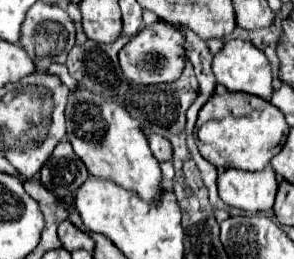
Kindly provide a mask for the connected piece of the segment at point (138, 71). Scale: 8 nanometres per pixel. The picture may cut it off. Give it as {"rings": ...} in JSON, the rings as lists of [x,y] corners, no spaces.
{"rings":[[[158,20],[154,26],[142,28],[122,50],[120,50],[120,68],[126,78],[138,84],[162,84],[174,82],[180,78],[186,64],[186,38],[184,34],[170,22]]]}

